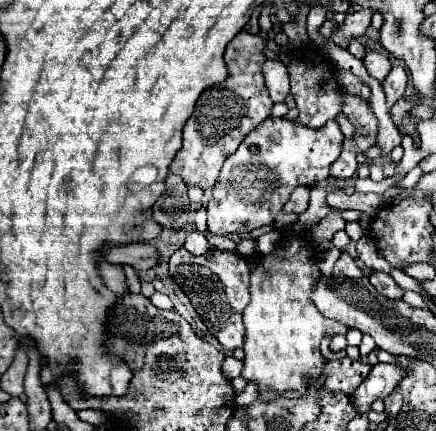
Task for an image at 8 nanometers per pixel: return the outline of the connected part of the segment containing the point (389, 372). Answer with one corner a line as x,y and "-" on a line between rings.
376,364
374,370
370,372
370,376
366,378
366,382
362,382
362,386
358,386
358,390
352,396
352,400
356,400
358,412
368,414
370,404
378,398
384,400
386,396
390,396
390,392
394,392
394,386
398,386
398,382
404,376
406,376
406,370
402,370
398,366

